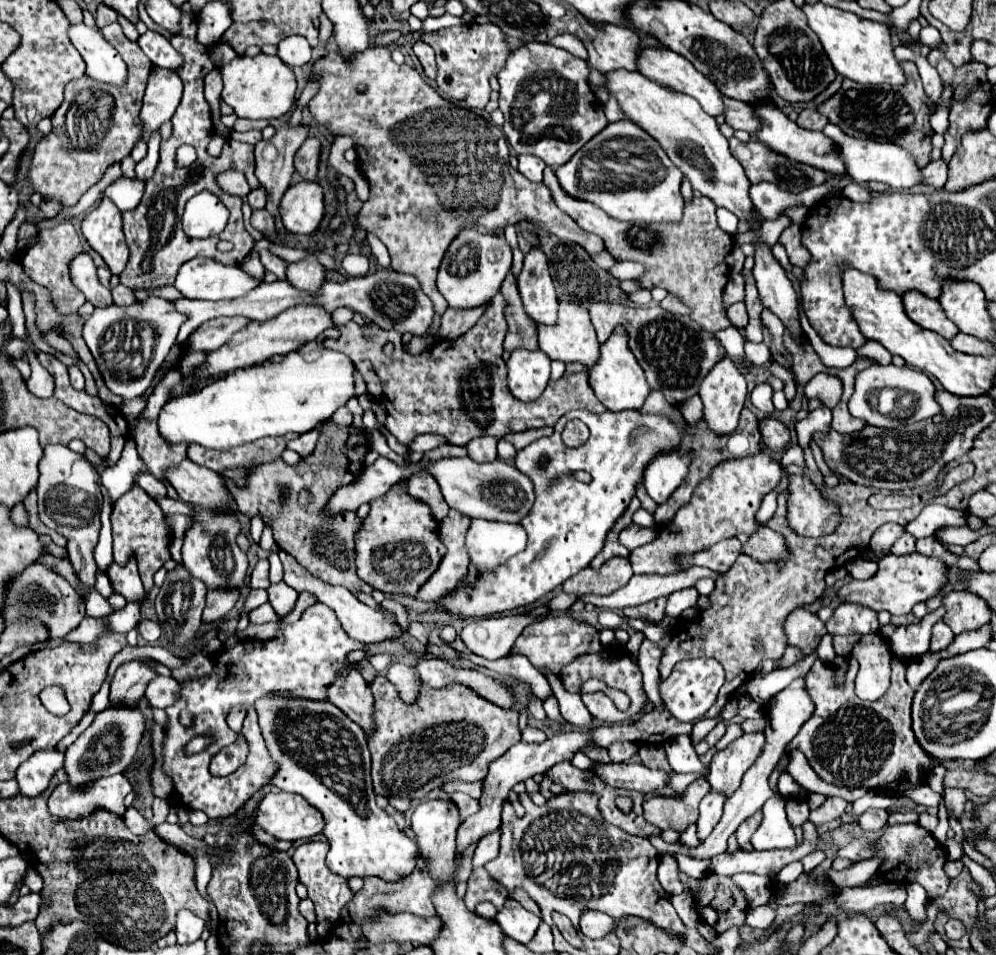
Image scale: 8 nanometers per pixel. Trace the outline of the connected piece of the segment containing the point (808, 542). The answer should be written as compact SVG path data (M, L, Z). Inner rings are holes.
M809 472L809 476L815 482L821 482L819 484L821 492L829 500L835 500L841 506L841 524L837 526L837 530L825 538L797 536L787 528L787 520L785 520L787 494L777 494L777 502L779 502L777 512L773 514L771 520L765 522L765 526L769 526L775 532L783 532L785 544L789 548L789 560L783 560L779 566L777 562L761 564L753 558L737 558L731 570L715 582L715 590L709 594L711 606L707 610L701 610L699 618L685 620L681 626L669 628L671 642L667 644L659 664L659 674L663 678L671 674L677 662L705 656L721 662L721 666L727 672L727 682L749 680L755 674L761 660L765 658L779 660L783 656L787 648L785 632L783 632L783 622L787 614L799 606L811 604L821 598L825 590L823 584L825 574L831 568L845 566L845 562L857 558L865 548L869 548L869 540L881 524L897 522L905 526L921 512L919 506L901 512L879 512L867 504L867 498L871 496L869 486L841 482L835 488L827 488L819 474ZM755 642L761 644L761 650L755 650Z

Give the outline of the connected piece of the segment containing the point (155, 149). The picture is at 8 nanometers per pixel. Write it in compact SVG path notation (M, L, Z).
M157 130L153 134L153 138L149 138L149 152L147 152L147 156L141 162L137 162L135 172L137 172L139 180L149 180L149 176L153 174L153 170L157 166L157 160L159 160L159 142L161 142L161 134Z

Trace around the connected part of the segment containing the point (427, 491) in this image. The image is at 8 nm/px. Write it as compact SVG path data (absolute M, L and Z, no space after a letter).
M425 472L415 474L415 476L409 480L409 484L407 484L407 492L409 492L413 498L425 500L425 502L431 506L431 510L433 510L433 514L435 514L437 520L443 520L443 518L447 516L449 506L447 506L445 498L441 496L439 484L435 482L433 476L429 476L429 474L425 474Z

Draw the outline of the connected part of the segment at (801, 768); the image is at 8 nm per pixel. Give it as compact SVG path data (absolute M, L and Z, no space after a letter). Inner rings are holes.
M791 750L789 754L789 762L787 772L799 782L803 788L807 788L809 792L819 792L823 796L843 796L847 802L855 802L857 798L863 796L863 792L867 792L867 788L847 788L847 786L833 786L833 784L825 784L823 780L819 780L819 776L813 772L813 768L809 766L807 758L801 750Z

